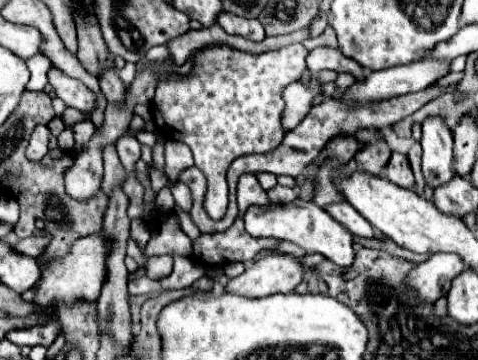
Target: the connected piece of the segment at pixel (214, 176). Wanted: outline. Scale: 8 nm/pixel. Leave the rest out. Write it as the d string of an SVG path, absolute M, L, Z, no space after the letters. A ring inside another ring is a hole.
M293 43L275 51L267 51L261 55L235 51L229 47L211 47L195 53L195 65L185 81L161 81L157 85L157 93L153 99L153 117L155 125L165 139L175 139L185 143L193 157L195 167L201 169L207 177L207 195L205 195L205 211L211 219L221 219L227 211L227 181L225 173L229 165L243 155L251 153L269 153L279 147L287 129L281 125L283 115L283 89L301 79L301 73L307 69L306 57L309 51L301 43Z

